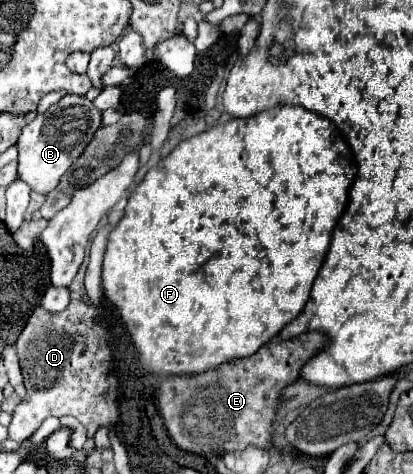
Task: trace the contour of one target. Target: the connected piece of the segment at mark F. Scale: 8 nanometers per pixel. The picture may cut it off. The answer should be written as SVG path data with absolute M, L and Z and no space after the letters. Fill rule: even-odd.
M276 106L250 118L232 118L224 124L216 124L210 130L180 142L162 162L152 166L144 180L130 192L124 218L110 232L102 264L104 294L126 322L140 354L142 368L154 374L196 374L212 370L232 358L246 358L280 334L280 330L302 312L310 298L312 282L328 254L332 230L348 204L354 176L356 158L338 128L328 118L300 106Z

